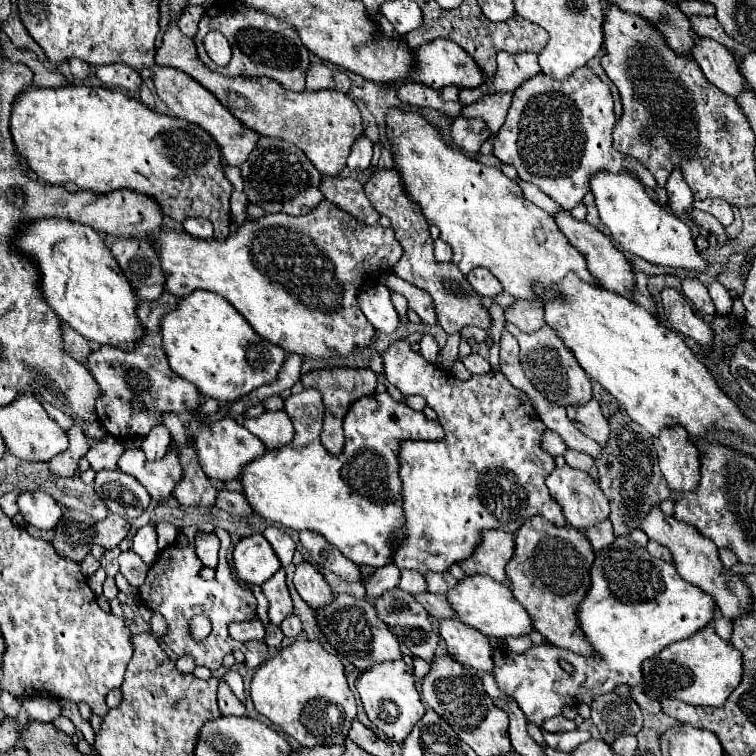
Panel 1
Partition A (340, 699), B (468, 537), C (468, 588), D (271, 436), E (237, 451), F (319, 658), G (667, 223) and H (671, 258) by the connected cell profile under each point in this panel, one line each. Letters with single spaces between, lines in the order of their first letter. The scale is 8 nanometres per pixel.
A F
B
C
D
E
G H

